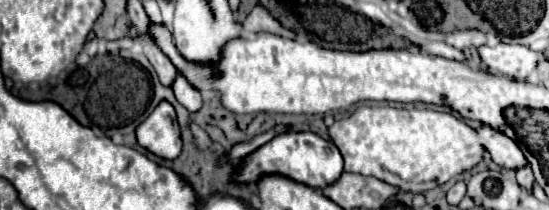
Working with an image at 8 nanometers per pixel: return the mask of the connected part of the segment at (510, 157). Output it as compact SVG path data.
M482 126L482 128L478 128L478 136L480 136L486 152L492 156L492 160L498 166L512 168L512 170L528 166L528 160L522 154L522 150L518 148L518 144L514 144L514 140L510 140L504 132L498 132L490 126Z

